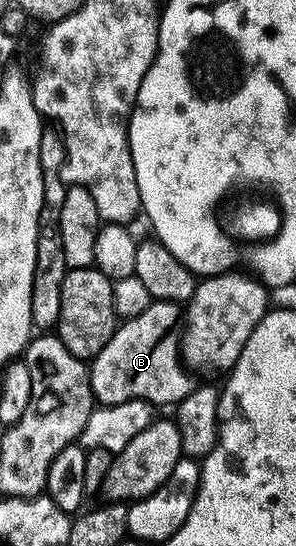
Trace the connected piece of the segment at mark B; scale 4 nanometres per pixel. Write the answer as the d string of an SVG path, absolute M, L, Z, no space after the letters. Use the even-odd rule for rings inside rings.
M151 301L140 316L125 319L112 340L89 363L90 383L101 405L115 406L128 400L144 400L155 407L173 407L192 389L191 375L180 357L180 327L184 310L177 302Z

